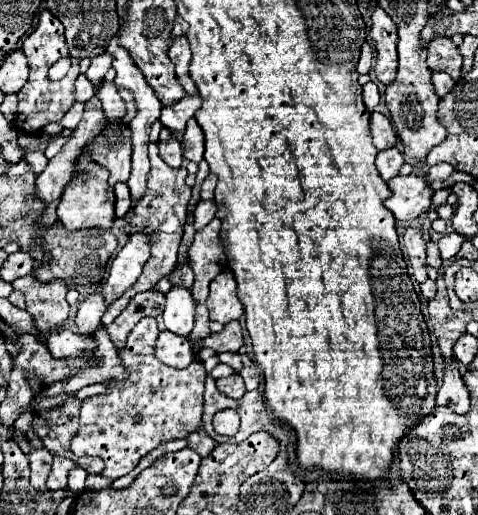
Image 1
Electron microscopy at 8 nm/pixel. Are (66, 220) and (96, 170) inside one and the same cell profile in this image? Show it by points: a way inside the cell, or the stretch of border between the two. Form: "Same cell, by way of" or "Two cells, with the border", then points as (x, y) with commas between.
Same cell, by way of (89, 196)

